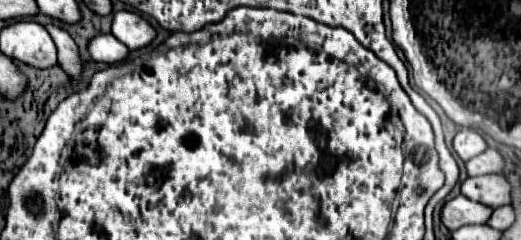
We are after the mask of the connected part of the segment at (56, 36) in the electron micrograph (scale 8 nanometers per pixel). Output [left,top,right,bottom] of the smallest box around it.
[45,25,81,77]

